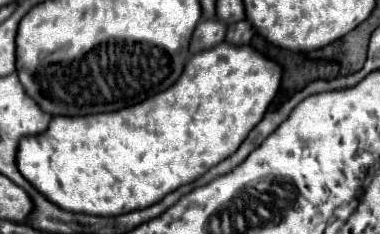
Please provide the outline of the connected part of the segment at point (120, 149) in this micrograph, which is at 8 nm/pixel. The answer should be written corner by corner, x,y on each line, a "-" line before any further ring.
239,21
227,27
225,41
211,51
193,55
181,77
167,91
145,99
115,113
99,113
87,117
53,117
47,131
23,137
17,147
19,173
51,203
63,211
81,215
115,217
159,203
165,195
181,185
193,183
211,167
233,155
247,133
263,119
269,103
273,101
279,83
281,67
249,47
253,37
251,25

